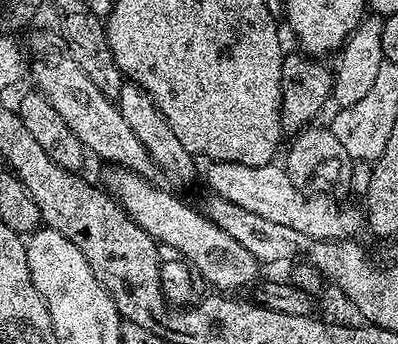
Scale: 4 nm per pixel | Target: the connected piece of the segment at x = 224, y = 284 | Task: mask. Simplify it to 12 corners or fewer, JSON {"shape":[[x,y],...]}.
{"shape":[[111,165],[102,186],[216,292],[261,264],[198,206]]}

